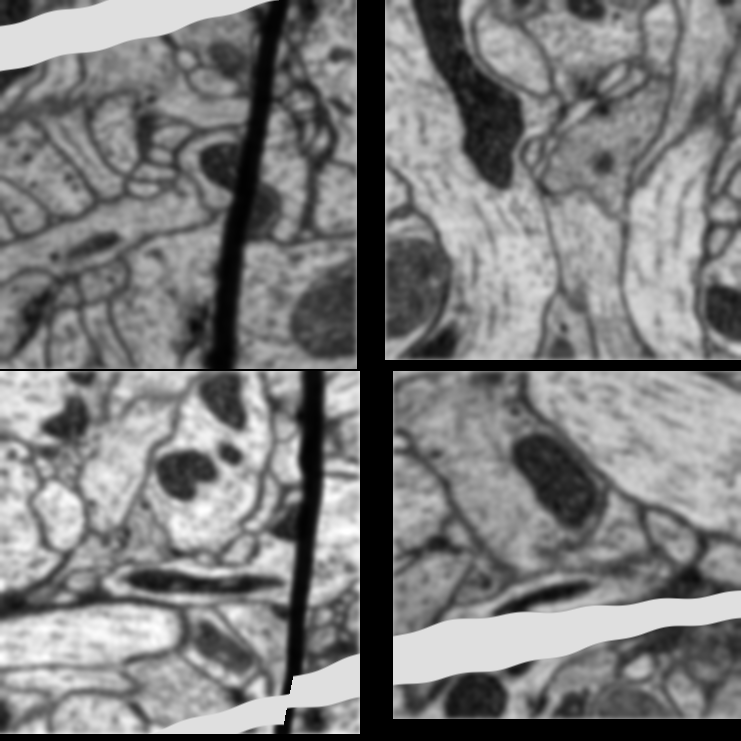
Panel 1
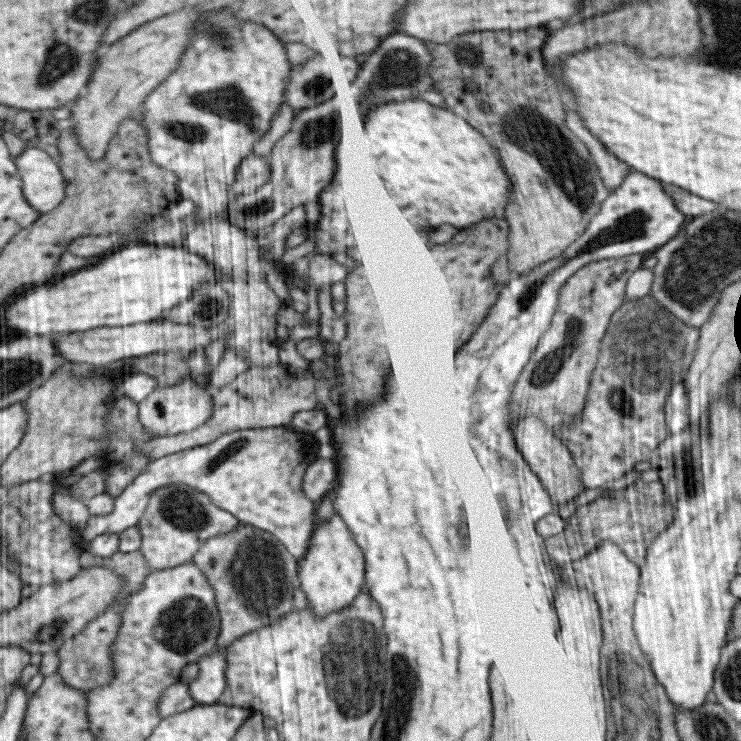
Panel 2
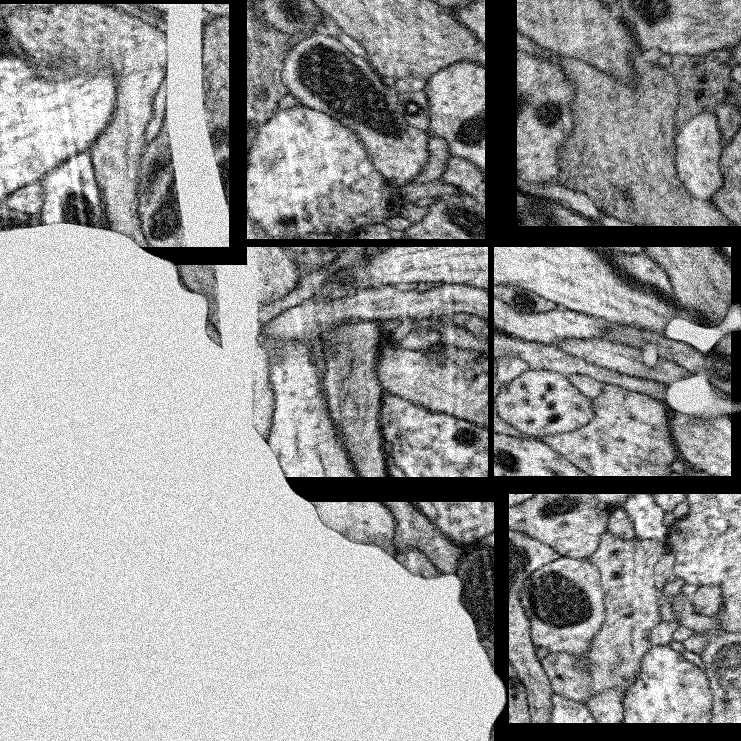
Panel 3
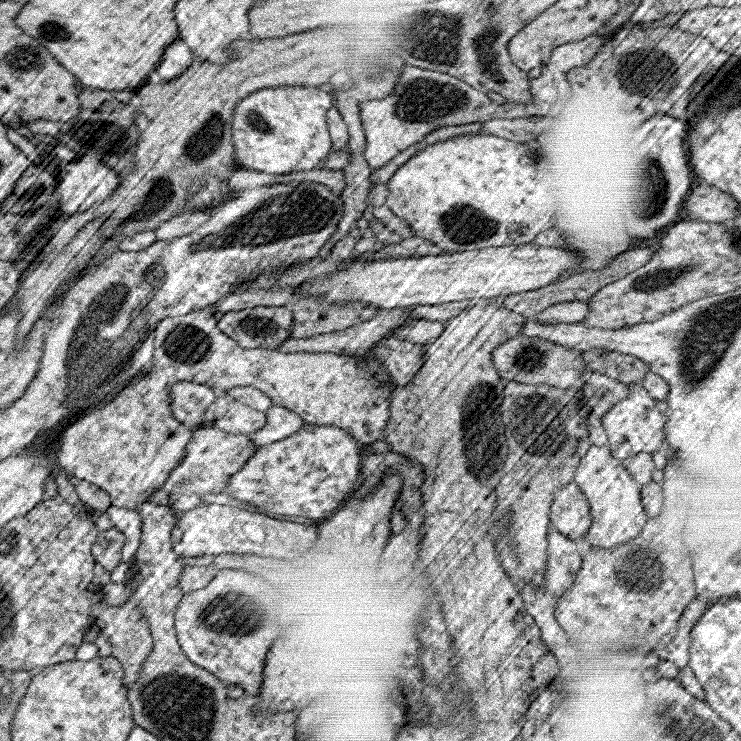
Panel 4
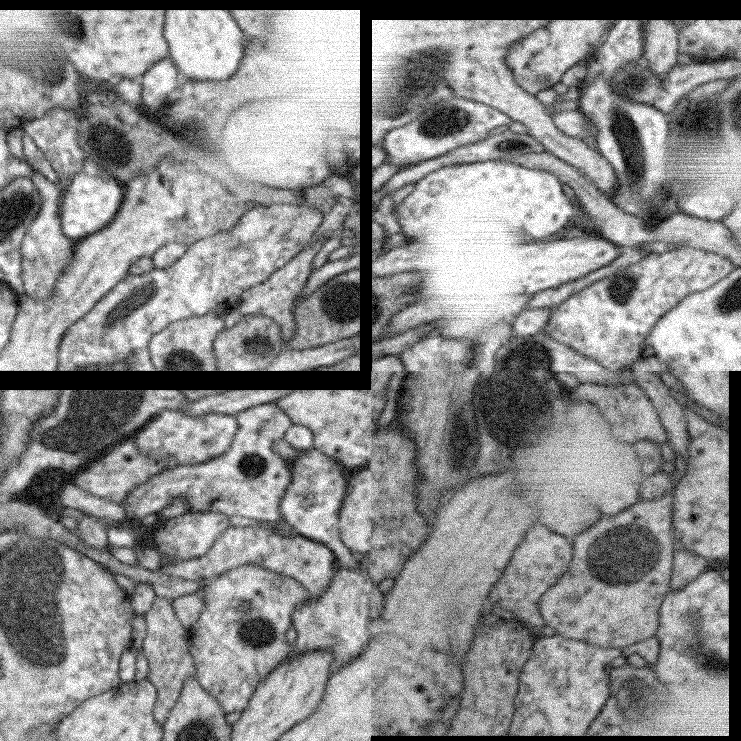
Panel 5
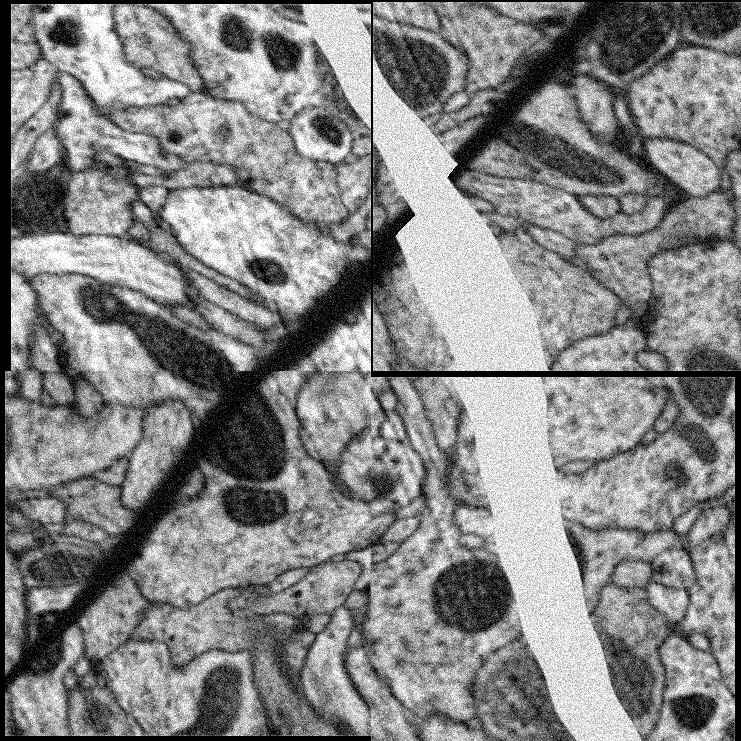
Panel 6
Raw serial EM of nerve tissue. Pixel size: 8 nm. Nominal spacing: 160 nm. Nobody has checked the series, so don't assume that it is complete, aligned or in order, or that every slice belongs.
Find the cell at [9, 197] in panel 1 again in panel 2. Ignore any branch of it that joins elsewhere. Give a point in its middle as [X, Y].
[5, 590]

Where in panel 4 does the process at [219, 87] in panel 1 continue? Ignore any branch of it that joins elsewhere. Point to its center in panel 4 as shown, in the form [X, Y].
[228, 415]

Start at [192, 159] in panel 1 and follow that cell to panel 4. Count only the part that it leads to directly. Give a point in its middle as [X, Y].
[211, 529]

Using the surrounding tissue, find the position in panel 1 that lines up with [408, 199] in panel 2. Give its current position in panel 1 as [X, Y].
[327, 565]

